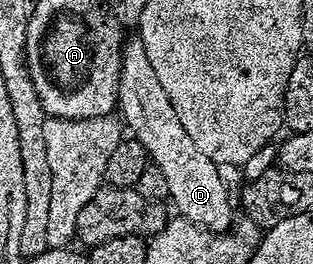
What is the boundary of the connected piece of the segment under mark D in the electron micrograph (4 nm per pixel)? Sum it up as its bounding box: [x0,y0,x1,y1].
[117,37,231,233]

